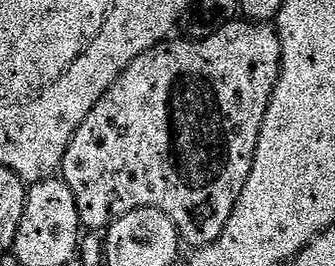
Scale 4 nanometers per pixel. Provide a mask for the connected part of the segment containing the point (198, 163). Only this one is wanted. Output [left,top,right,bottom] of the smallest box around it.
[61,18,283,250]

